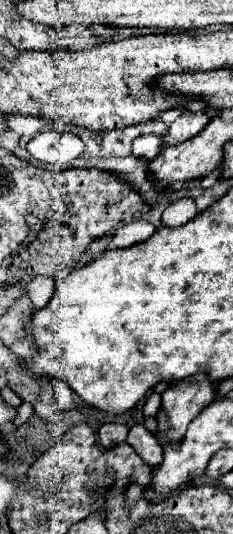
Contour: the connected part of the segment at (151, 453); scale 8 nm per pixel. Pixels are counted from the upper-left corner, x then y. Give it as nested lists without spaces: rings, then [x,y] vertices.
[[[134,425],[128,431],[128,439],[126,443],[150,465],[156,467],[162,461],[162,447],[158,445],[156,437],[144,427],[144,425]]]

